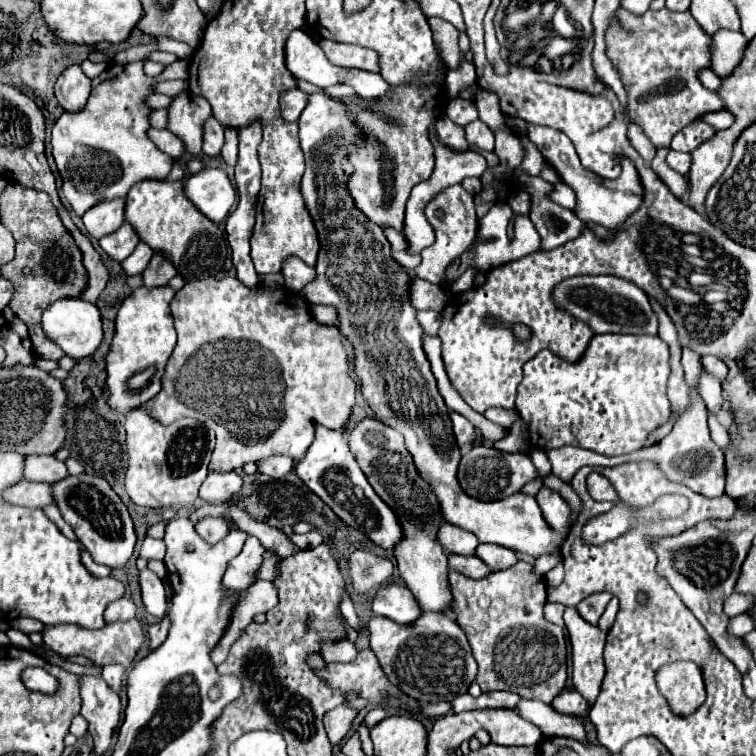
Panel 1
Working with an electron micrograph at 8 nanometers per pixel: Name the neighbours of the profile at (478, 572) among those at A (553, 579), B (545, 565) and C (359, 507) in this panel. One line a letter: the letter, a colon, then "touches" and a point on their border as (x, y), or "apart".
A: apart
B: apart
C: apart

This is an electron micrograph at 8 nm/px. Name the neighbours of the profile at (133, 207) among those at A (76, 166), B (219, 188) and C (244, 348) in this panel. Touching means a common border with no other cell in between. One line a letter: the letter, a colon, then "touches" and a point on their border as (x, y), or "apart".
A: touches (143, 181)
B: touches (196, 207)
C: touches (206, 277)

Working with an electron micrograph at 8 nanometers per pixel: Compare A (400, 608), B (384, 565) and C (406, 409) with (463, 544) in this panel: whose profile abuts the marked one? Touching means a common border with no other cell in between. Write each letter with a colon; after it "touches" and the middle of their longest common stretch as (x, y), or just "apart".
A: apart
B: apart
C: touches (465, 530)

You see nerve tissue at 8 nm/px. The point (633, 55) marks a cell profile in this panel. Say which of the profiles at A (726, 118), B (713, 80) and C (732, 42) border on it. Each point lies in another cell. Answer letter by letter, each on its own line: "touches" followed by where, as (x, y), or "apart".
A: touches (711, 111)
B: touches (701, 81)
C: touches (711, 53)

